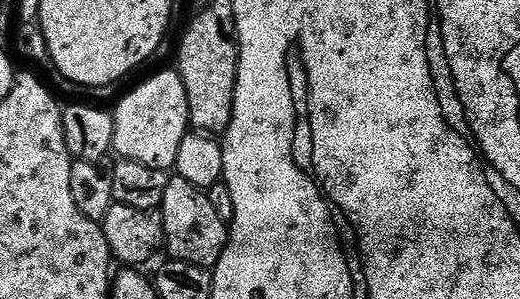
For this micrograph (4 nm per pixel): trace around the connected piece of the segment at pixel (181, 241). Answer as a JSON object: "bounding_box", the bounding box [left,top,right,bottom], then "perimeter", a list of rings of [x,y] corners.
{"bounding_box":[158,176,229,268],"perimeter":[[[172,176],[168,183],[163,183],[164,199],[160,201],[158,207],[164,215],[164,246],[169,250],[171,257],[177,262],[189,262],[195,266],[214,268],[220,263],[220,257],[224,251],[224,246],[228,243],[229,223],[218,216],[214,204],[210,204],[207,193],[200,190],[190,180],[182,180],[179,176]]]}

